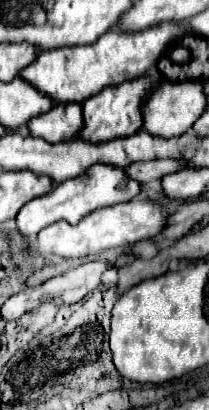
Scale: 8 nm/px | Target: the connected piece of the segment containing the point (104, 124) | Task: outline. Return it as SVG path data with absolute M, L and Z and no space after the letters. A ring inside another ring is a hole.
M159 74L143 76L141 80L129 80L123 84L115 84L111 88L105 88L99 94L87 98L83 104L83 128L79 132L79 138L87 140L87 142L109 142L115 138L135 134L143 124L143 118L141 118L143 96L155 86L155 82L159 78L161 78Z

